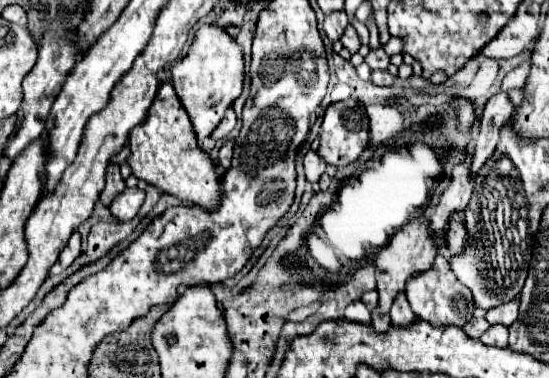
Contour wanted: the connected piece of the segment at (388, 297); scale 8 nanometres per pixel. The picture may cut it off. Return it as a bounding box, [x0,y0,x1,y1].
[376,217,438,315]

